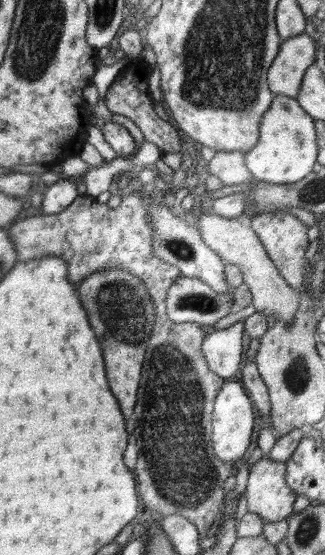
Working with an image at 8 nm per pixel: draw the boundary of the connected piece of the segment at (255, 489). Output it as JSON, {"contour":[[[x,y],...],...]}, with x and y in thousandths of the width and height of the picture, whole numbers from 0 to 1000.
{"contour":[[[803,764],[803,775],[791,787],[791,805],[809,813],[806,823],[766,849],[766,863],[754,888],[760,890],[760,912],[766,923],[797,928],[812,941],[858,941],[880,937],[902,923],[902,906],[911,888],[877,874],[877,838],[868,832],[834,829],[834,809],[849,796],[852,782],[825,771],[822,764]]]}

